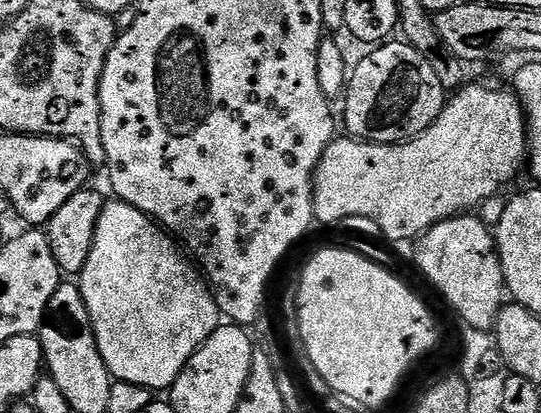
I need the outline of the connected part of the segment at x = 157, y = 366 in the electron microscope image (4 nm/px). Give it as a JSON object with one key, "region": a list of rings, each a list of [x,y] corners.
{"region":[[[113,201],[103,205],[96,224],[96,236],[92,240],[92,252],[88,252],[88,260],[81,274],[77,275],[76,285],[84,296],[94,339],[111,375],[117,381],[140,384],[151,392],[166,392],[204,340],[218,330],[218,305],[205,277],[163,227],[132,204]]]}

